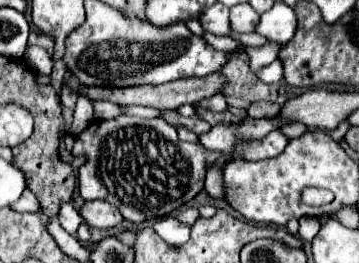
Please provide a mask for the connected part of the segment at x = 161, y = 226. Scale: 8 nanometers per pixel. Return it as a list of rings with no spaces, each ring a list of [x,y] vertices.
[[[164,217],[160,221],[156,221],[154,231],[168,243],[168,245],[184,245],[190,239],[190,227],[182,225],[178,219],[174,217]]]

